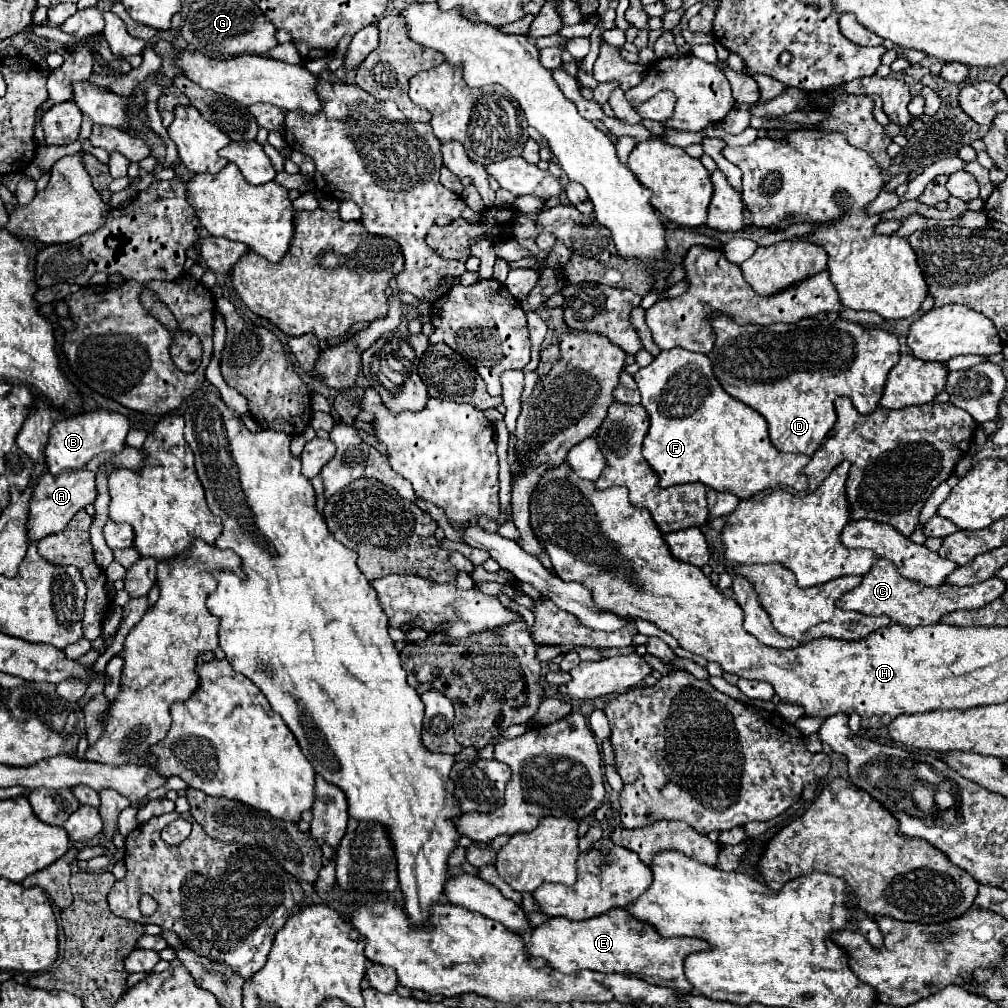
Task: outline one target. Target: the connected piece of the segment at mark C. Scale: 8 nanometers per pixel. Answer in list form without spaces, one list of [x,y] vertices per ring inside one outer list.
[[[878,558],[876,566],[864,574],[862,584],[850,592],[846,592],[838,600],[838,608],[842,610],[856,610],[868,616],[888,614],[894,622],[914,628],[914,626],[932,626],[938,624],[944,614],[956,612],[956,610],[974,610],[990,604],[992,600],[1000,598],[1006,592],[1006,582],[1002,578],[990,578],[986,582],[978,582],[972,586],[952,586],[952,584],[940,584],[936,588],[920,584],[916,580],[904,578],[898,568],[884,558]]]

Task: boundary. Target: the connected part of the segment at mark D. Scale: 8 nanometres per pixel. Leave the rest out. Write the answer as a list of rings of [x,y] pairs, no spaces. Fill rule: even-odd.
[[[714,312],[708,316],[712,332],[716,336],[714,348],[708,354],[712,360],[712,370],[720,382],[720,386],[734,396],[736,400],[752,406],[760,412],[770,428],[772,444],[782,452],[796,452],[812,456],[816,448],[822,444],[826,434],[832,430],[836,422],[834,400],[838,396],[852,398],[856,410],[860,414],[870,414],[876,410],[882,394],[888,372],[900,360],[898,338],[892,332],[878,328],[864,328],[860,324],[848,320],[828,320],[828,318],[802,318],[794,324],[738,324],[732,316]]]

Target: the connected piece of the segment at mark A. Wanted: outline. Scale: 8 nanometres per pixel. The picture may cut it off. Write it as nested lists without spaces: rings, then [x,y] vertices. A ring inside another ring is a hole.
[[[90,462],[78,470],[70,470],[70,472],[60,472],[58,476],[46,472],[42,474],[36,492],[32,496],[32,504],[30,504],[30,522],[28,522],[28,532],[32,542],[40,540],[48,534],[54,532],[62,532],[66,528],[66,524],[70,522],[70,518],[86,508],[88,504],[94,504],[98,490],[96,490],[96,482],[94,482],[94,474],[90,474]]]

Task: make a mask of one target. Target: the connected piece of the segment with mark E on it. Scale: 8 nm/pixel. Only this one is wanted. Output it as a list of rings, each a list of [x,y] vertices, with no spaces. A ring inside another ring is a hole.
[[[612,908],[602,916],[594,916],[582,922],[552,918],[546,924],[534,928],[526,948],[530,956],[544,958],[554,970],[564,974],[572,974],[584,968],[598,972],[634,974],[656,986],[692,992],[692,986],[684,976],[684,958],[690,952],[710,950],[710,942],[700,938],[664,938],[652,924],[634,918],[626,908]]]

